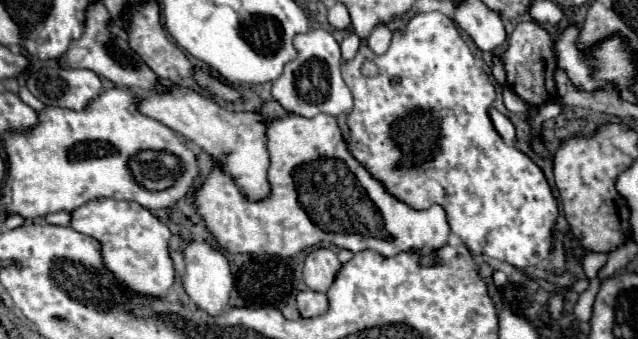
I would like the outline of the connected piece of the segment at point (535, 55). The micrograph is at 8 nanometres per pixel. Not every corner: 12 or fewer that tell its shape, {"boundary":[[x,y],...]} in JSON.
{"boundary":[[522,22],[502,54],[510,88],[532,106],[556,96],[552,36]]}

